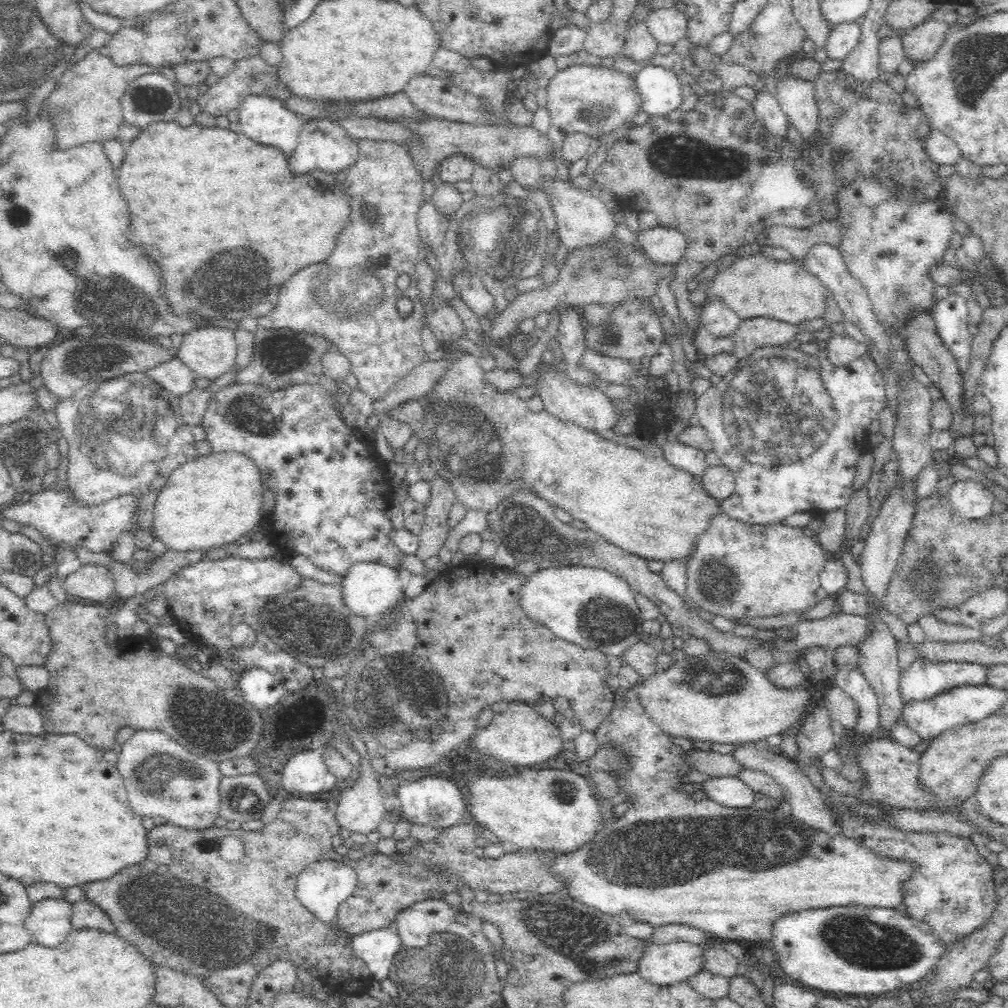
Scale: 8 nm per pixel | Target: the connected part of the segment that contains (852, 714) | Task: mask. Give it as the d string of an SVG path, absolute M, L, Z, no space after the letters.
M830 682L826 685L823 700L832 720L836 720L849 731L854 729L858 720L858 704L853 698L850 698L838 685Z

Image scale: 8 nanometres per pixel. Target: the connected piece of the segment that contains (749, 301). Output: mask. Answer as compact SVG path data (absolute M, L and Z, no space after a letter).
M759 253L740 257L726 270L716 273L706 296L707 299L702 304L722 301L742 321L768 317L796 325L802 320L812 320L824 315L828 290L818 277L807 272L797 261L774 260Z

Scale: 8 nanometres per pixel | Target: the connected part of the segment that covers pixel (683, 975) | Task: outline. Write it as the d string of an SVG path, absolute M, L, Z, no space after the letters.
M686 941L669 942L668 944L657 945L650 943L647 950L643 952L643 958L639 962L639 973L652 984L668 986L674 983L682 983L686 979L698 975L704 968L703 945L692 944Z

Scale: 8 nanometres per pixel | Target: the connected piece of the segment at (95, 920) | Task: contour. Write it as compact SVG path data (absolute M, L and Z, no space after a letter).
M80 900L71 904L72 916L71 927L76 930L80 928L98 928L104 932L115 932L114 923L110 920L108 913L90 900Z

